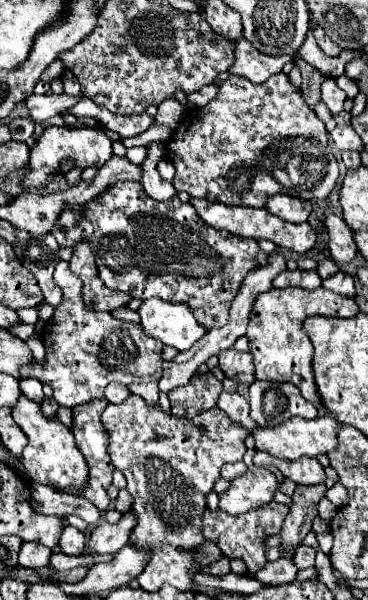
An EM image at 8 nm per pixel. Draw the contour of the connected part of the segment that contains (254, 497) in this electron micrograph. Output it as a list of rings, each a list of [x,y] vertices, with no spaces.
[[[251,465],[243,477],[231,481],[227,493],[219,495],[219,507],[231,515],[249,513],[269,505],[275,499],[277,489],[279,483],[269,469]]]

